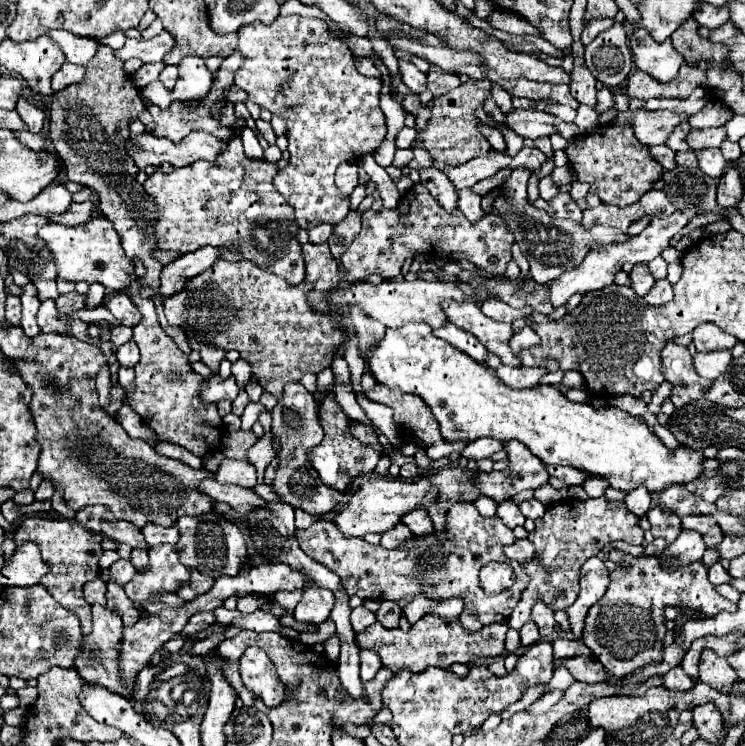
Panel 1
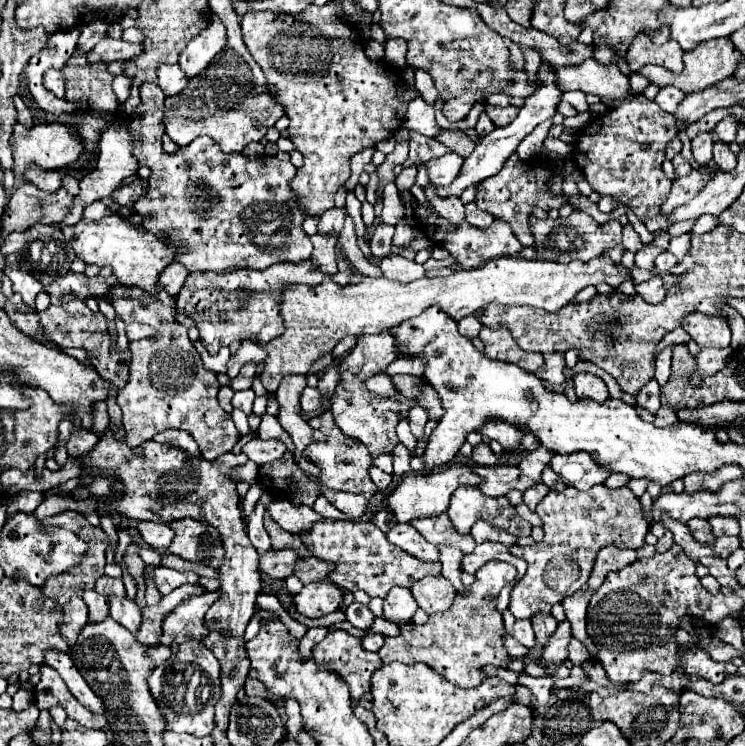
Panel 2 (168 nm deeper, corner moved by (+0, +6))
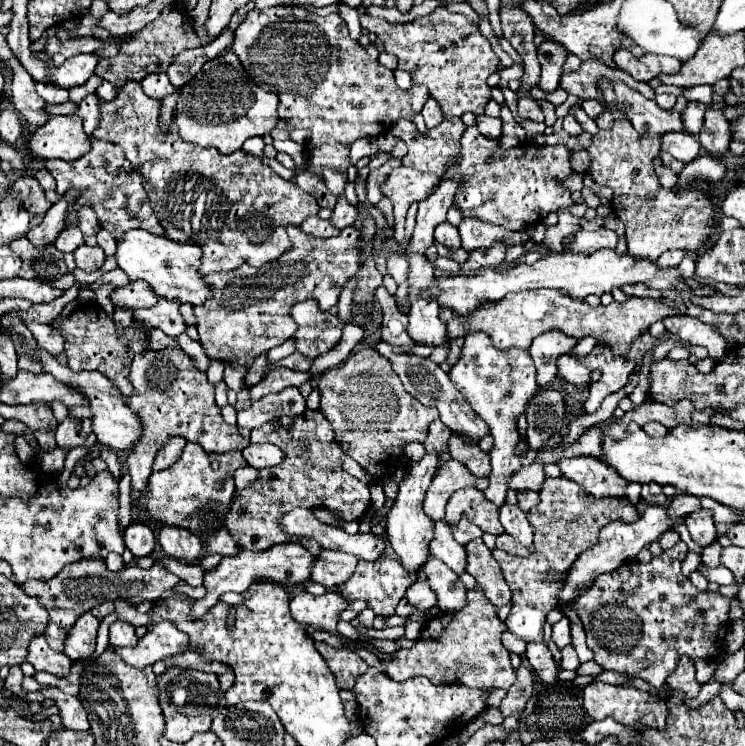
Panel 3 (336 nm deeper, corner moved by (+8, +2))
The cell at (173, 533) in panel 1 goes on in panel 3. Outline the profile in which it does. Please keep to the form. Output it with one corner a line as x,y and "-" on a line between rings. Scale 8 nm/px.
139,522
129,524
123,538
125,538
125,546
133,552
135,558
149,556
153,552
153,548
155,548
153,530
149,526
145,526
145,524
139,524

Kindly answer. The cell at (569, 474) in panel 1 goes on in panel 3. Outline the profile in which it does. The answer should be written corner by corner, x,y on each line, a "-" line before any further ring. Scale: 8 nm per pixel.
579,456
579,458
561,458
557,460
561,476
573,482
579,482
583,490
595,498
603,496
625,496
625,484
615,470
607,470
599,458

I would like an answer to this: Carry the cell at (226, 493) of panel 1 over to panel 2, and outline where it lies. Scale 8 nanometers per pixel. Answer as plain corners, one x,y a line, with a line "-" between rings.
273,500
267,506
267,512
283,530
291,534
303,534
303,530
311,530
315,522
323,520
323,516
319,516
311,506
295,506
289,500

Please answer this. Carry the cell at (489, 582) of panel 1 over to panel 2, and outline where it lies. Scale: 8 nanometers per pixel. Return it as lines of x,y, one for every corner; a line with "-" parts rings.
487,562
479,572
475,582
467,592
457,594
453,604
445,612
429,616
429,622
423,626
403,624
401,636
387,638
383,648
377,652
383,664
401,662
417,664
423,662
437,670
447,682
459,688
475,688
487,678
483,672
485,666
509,668
509,654
505,650
505,626
501,612
497,610
497,596
503,586
511,584
517,570
507,562

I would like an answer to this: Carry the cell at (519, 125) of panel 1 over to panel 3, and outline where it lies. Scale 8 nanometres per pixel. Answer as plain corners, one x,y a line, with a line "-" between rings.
477,116
477,128
479,132
485,136
485,138
491,138
491,140
497,140
501,136
501,118
491,118
491,116

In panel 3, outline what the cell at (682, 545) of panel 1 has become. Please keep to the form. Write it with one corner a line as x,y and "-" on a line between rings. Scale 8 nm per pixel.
697,510
697,512
689,514
685,526
687,526
693,542
697,542
699,546
709,546
717,538
717,530
715,530
713,516
709,510

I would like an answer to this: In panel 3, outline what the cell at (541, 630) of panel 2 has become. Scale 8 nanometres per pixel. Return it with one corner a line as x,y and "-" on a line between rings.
529,642
527,652
525,652
529,664
533,666
533,672
545,682
545,684
555,684
557,682
557,664
547,648
545,642

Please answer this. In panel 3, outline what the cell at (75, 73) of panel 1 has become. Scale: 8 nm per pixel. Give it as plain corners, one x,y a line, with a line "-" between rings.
35,82
35,88
37,88
37,94
49,102
49,104
63,104
69,100
69,92
63,90
63,88
57,88
57,86
51,86
47,82

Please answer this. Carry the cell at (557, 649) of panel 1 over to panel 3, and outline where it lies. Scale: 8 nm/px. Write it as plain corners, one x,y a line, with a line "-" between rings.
569,644
569,646
565,646
563,650
561,650
561,668
563,670
577,670
579,668
579,658
577,658
577,654
575,654
575,650
573,650
573,646

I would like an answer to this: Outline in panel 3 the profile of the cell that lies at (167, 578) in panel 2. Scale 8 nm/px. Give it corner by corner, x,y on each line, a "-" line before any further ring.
87,558
81,562
75,562
71,566
65,566
55,578
51,578
51,582
27,582
27,586
23,586
23,590
29,596
35,596
39,600
39,604
49,612
49,626
45,630
45,638
49,642
49,646
57,652
63,652
63,638
69,634
69,630
73,628
73,624
77,622
77,618
91,610
95,602
101,602
101,598
125,598
127,602
139,604
143,600
151,600
155,602
163,592
173,590
181,580
169,572
163,570
161,564
153,564
147,570
141,570
137,566
129,566
121,572
111,572
105,566
103,558

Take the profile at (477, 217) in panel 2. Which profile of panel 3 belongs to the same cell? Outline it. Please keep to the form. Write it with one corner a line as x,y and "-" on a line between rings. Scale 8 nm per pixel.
463,218
463,222
459,224
459,234
461,234
461,242
463,242
465,250
487,248
495,240
505,240
507,244
521,244
521,242
529,240
529,234
525,230
509,232
495,224
475,220
475,218

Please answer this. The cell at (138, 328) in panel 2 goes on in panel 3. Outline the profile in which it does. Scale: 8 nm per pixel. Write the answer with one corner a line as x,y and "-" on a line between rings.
145,330
145,338
147,338
147,346
153,348
153,350
161,350
161,348
167,348
167,346
175,346
177,340
175,338
169,338
165,336
161,330

